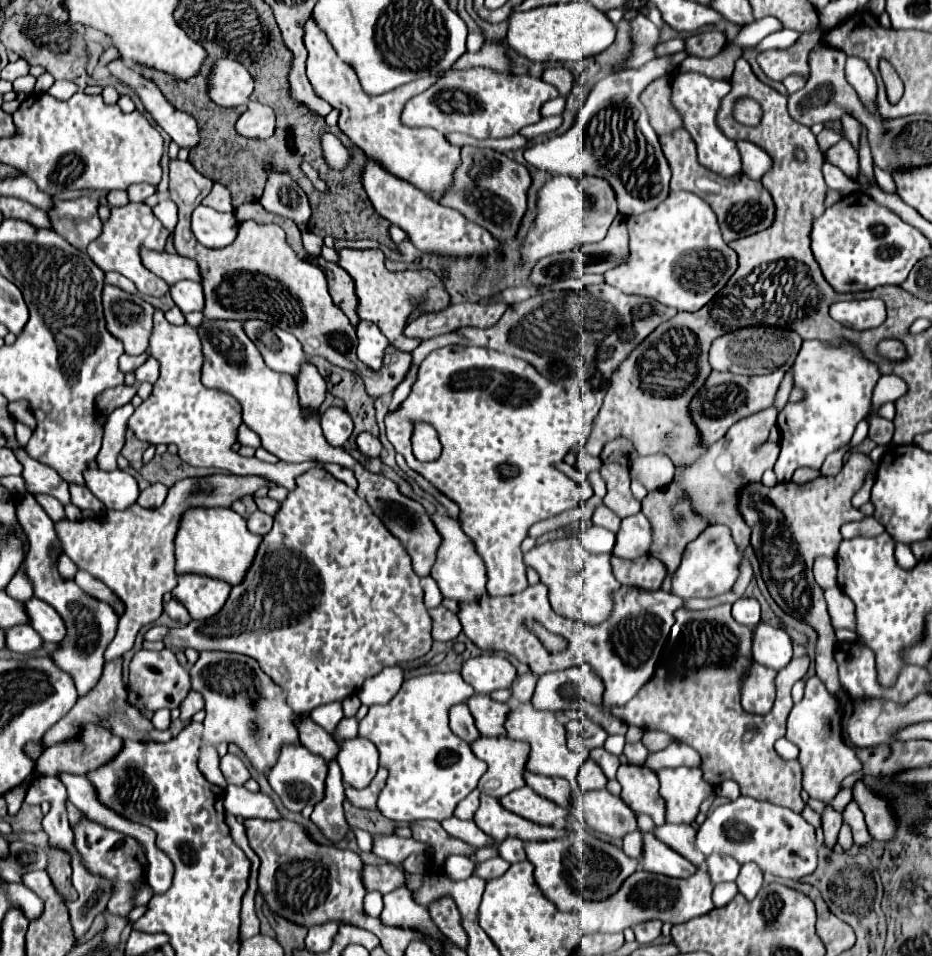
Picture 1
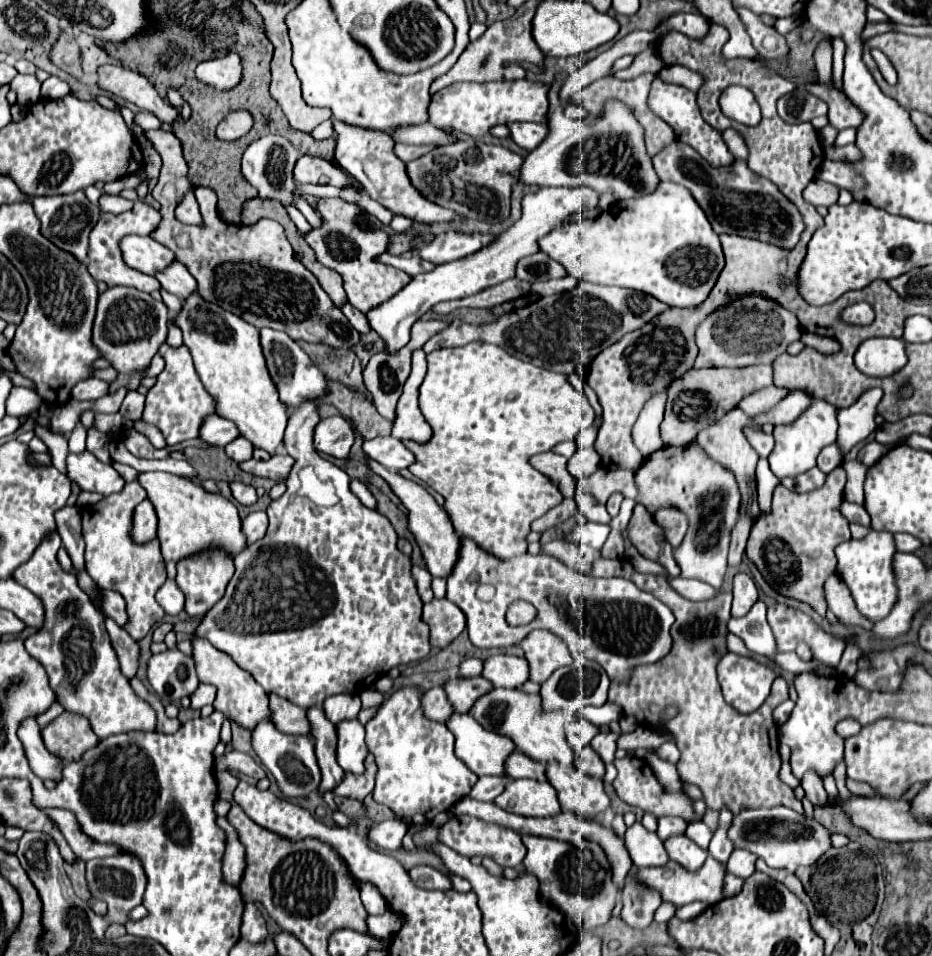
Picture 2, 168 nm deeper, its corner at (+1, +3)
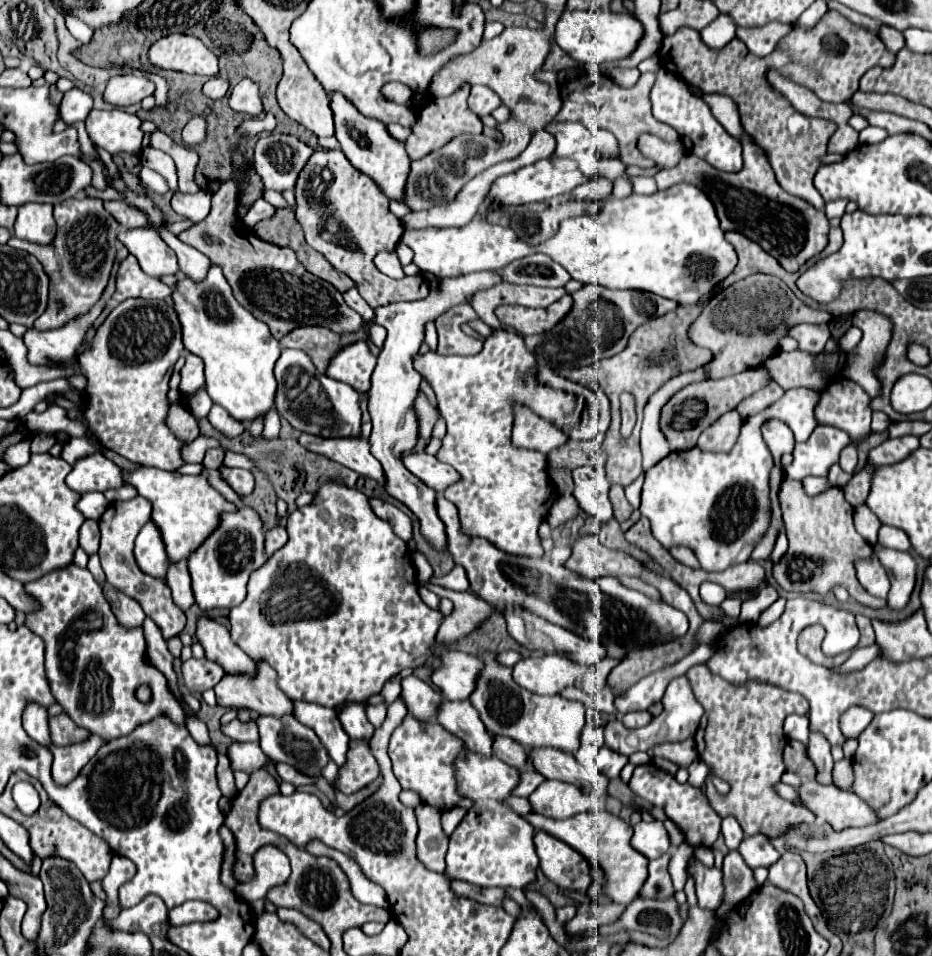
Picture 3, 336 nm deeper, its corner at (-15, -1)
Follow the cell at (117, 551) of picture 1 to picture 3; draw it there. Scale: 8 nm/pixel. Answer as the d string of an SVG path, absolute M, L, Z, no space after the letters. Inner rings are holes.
M136 496L132 500L122 500L122 502L112 502L106 512L102 514L100 518L100 532L102 532L102 542L100 542L100 562L102 562L102 568L106 572L106 578L108 582L122 590L124 594L132 596L136 602L140 602L140 606L144 608L146 616L150 616L156 626L162 630L162 636L164 638L172 638L172 636L178 636L182 630L184 630L184 624L186 624L186 616L184 612L174 604L172 596L170 596L170 588L164 584L164 580L156 580L156 578L150 578L148 574L144 574L136 560L134 560L134 540L140 532L140 528L150 520L150 502L142 496Z

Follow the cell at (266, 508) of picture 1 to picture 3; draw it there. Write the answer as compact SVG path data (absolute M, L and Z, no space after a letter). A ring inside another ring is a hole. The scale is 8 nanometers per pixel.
M220 466L218 472L220 472L220 476L230 484L230 488L232 488L238 496L248 496L248 494L254 490L254 474L252 474L250 470Z

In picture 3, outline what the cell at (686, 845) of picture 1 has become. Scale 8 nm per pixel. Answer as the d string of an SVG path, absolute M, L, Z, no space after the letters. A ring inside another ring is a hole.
M694 860L690 872L696 880L696 896L704 910L716 910L724 898L722 872L718 868L706 868L702 862Z

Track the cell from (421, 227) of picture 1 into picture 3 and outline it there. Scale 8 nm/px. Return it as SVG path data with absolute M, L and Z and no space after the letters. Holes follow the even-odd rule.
M328 92L328 98L330 98L332 114L334 114L334 128L336 128L334 136L344 156L352 162L354 168L370 176L390 200L402 200L404 182L410 170L410 158L404 150L404 144L394 140L380 120L366 118L364 114L360 114L356 106L352 106L352 102L348 102L348 98L344 98L342 94Z

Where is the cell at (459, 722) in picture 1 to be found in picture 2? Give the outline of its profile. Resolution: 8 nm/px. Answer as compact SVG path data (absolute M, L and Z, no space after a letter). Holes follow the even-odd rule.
M442 688L426 690L424 696L422 696L422 706L424 706L424 714L430 720L436 720L436 722L442 722L442 724L446 724L446 720L454 714L452 704L448 702L448 696L444 694Z

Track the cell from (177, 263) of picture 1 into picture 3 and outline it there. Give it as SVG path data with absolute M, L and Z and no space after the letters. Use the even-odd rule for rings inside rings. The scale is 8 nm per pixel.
M134 228L134 230L120 230L118 240L128 248L132 256L136 256L138 264L148 276L164 276L176 274L178 262L176 254L168 250L168 244L158 238L156 230L150 228Z

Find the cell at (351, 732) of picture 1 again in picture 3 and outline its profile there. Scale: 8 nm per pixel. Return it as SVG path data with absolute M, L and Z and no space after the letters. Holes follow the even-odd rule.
M380 704L380 706L368 706L366 708L366 716L372 722L372 726L378 728L384 722L384 718L386 718L386 706L384 704Z

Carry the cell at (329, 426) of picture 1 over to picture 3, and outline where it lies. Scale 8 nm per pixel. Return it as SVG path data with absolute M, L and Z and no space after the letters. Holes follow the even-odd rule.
M300 434L298 442L316 454L322 454L342 466L376 480L380 486L386 484L380 462L370 454L366 438L316 438L312 434Z

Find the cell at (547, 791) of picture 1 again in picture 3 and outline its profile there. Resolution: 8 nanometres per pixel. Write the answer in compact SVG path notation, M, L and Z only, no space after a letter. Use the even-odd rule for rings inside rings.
M492 734L492 752L496 758L508 762L510 766L518 768L518 770L526 770L530 768L530 762L528 762L528 752L518 744L518 742L512 742L512 738L500 738L498 734Z

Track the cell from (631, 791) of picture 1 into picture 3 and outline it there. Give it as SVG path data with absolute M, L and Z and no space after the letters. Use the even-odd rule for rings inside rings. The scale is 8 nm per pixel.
M644 764L644 766L636 766L632 778L630 778L630 788L634 794L638 794L640 798L644 798L646 802L664 808L666 816L682 830L684 840L698 848L698 846L706 846L712 848L712 844L716 842L718 834L720 834L720 816L716 814L716 810L712 810L712 806L708 804L702 788L696 788L692 784L680 784L676 782L674 776L662 772L660 768L652 766L652 764Z

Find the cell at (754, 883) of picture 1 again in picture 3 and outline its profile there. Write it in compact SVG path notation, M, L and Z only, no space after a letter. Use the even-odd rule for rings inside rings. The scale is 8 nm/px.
M754 834L752 838L742 838L740 846L738 846L738 852L742 854L744 862L754 870L758 866L772 866L778 858L780 858L780 852L772 846L770 838L764 836L764 834Z

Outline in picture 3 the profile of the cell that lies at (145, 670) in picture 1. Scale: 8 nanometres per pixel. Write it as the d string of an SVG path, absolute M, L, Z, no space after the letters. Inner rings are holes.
M190 658L182 664L182 676L188 690L204 692L208 688L214 688L220 682L220 678L224 676L224 670L220 664L210 662L206 658L202 660Z

